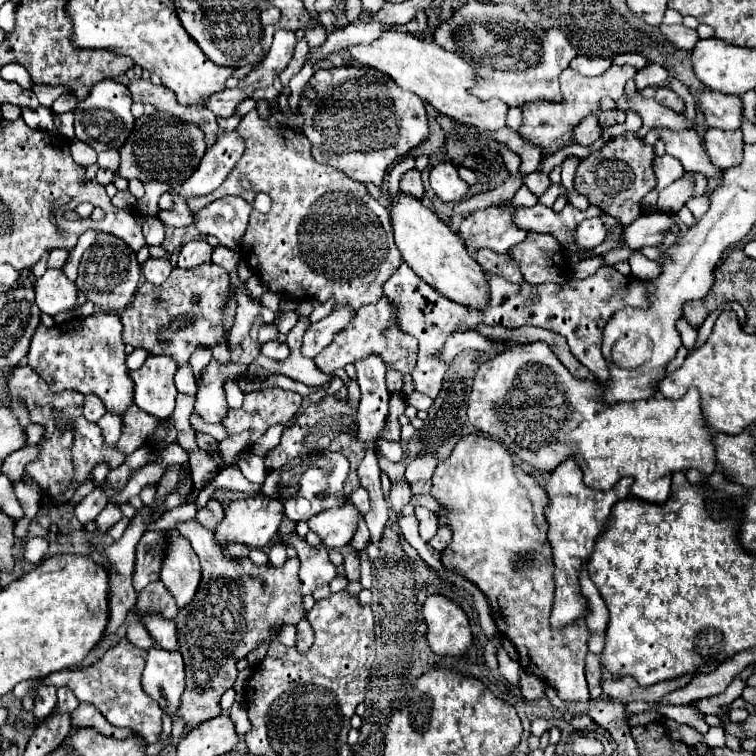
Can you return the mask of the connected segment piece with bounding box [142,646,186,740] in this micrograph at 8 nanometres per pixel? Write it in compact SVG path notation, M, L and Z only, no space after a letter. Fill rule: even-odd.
M158 646L148 648L146 668L142 672L142 688L172 718L174 740L178 740L184 732L184 720L178 714L184 686L182 654L178 650L170 652Z

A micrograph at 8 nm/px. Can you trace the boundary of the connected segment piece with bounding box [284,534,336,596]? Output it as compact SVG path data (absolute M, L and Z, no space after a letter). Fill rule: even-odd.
M288 534L284 536L286 544L292 544L298 550L298 558L302 562L300 566L300 590L302 594L312 594L316 588L330 584L332 578L336 576L336 566L330 564L328 560L328 550L312 550L312 546L306 544L304 538L298 534Z

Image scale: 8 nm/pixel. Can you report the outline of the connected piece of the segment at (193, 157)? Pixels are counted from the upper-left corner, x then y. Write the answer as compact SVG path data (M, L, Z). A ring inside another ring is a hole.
M154 112L152 116L144 114L136 118L132 134L120 148L118 176L122 176L124 180L138 178L144 184L146 194L142 200L138 200L138 210L144 216L154 216L158 212L160 196L164 192L176 192L198 168L204 152L204 132L194 122L182 122L180 118L166 112Z

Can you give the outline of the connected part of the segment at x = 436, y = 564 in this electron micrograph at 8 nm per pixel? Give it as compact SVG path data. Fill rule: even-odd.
M412 514L412 516L400 516L398 522L400 522L400 528L402 528L402 532L404 532L404 538L418 550L418 554L424 562L428 563L428 565L434 569L445 572L449 571L442 566L440 559L433 556L432 552L428 550L428 544L420 538L420 534L418 534L418 520L416 520L414 514Z

